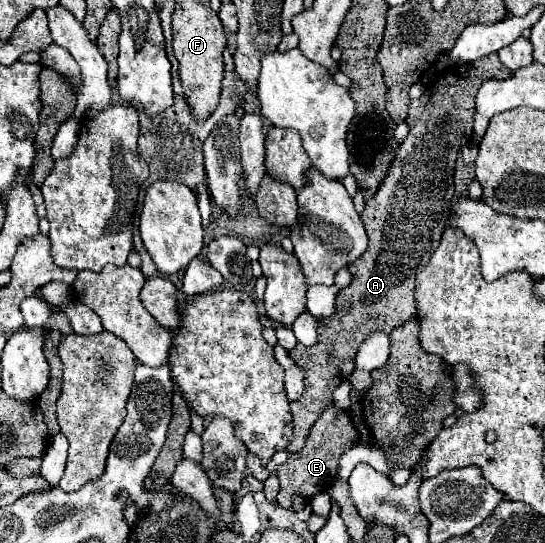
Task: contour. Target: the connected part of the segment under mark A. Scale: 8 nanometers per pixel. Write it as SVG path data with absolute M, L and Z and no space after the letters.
M489 54L477 62L471 62L469 66L451 66L447 68L427 90L419 100L411 100L409 114L405 122L409 124L409 136L403 140L403 144L397 150L397 158L393 160L393 166L385 178L385 182L379 186L379 192L367 202L361 222L369 236L369 248L361 258L351 262L347 270L353 276L353 282L339 290L337 294L337 312L329 318L319 320L319 340L313 346L301 346L297 344L289 356L305 374L305 392L297 402L291 402L291 414L293 414L293 442L287 446L287 452L299 452L309 436L311 426L321 416L321 412L327 408L327 404L333 404L331 394L335 388L343 382L343 376L349 376L355 370L355 356L361 342L377 332L383 330L385 334L391 334L397 326L405 324L407 320L417 316L417 302L415 302L415 276L421 272L431 254L439 246L439 238L443 234L443 228L449 224L451 214L451 200L453 200L453 166L457 160L459 150L471 142L473 134L473 116L475 116L475 94L481 88L485 80L491 78L511 78L513 72L505 68L497 54Z

